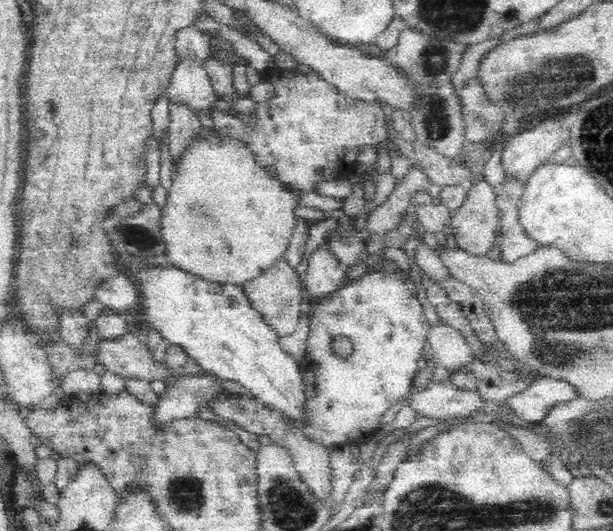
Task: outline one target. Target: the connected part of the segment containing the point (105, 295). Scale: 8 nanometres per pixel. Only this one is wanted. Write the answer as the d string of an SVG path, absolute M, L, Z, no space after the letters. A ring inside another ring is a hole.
M130 273L105 279L96 290L97 301L117 315L134 305L140 305L140 298L139 287Z

